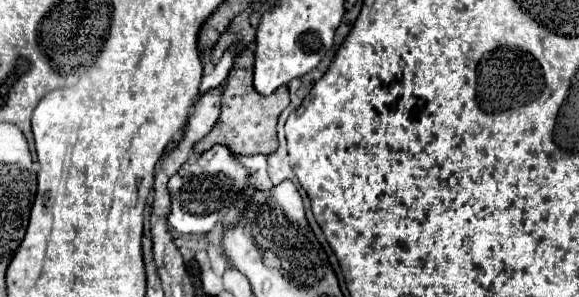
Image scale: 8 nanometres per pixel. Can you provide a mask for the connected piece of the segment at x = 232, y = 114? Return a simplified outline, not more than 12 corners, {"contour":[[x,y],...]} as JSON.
{"contour":[[243,48],[213,130],[197,154],[225,144],[239,156],[275,152],[289,88],[253,88],[255,52]]}

